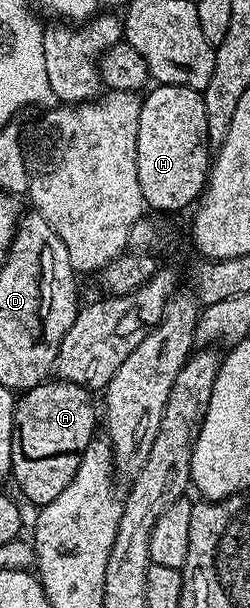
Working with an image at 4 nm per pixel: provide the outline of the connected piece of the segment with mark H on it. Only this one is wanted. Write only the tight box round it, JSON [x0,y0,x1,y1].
[136,85,212,212]

